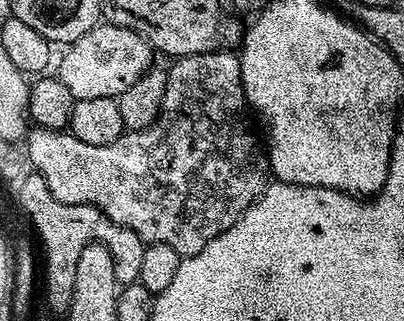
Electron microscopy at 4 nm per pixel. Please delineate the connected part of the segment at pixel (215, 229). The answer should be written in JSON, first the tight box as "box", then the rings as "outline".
{"box":[26,50,270,258],"outline":[[[217,50],[193,56],[181,56],[173,64],[176,65],[167,69],[168,81],[166,82],[164,109],[160,112],[160,117],[149,128],[143,128],[137,132],[126,130],[118,139],[106,146],[90,146],[90,142],[82,142],[78,137],[73,136],[71,131],[36,126],[27,133],[26,153],[27,163],[39,172],[40,176],[46,178],[46,184],[50,186],[50,192],[54,194],[54,198],[67,204],[93,204],[116,224],[124,224],[128,228],[133,228],[147,243],[166,242],[166,246],[174,246],[174,250],[183,258],[193,256],[198,250],[202,250],[202,246],[206,246],[206,242],[227,230],[262,195],[270,183],[270,169],[265,145],[262,143],[261,137],[259,140],[255,130],[248,125],[248,116],[244,113],[246,101],[239,55],[232,50]]]}

